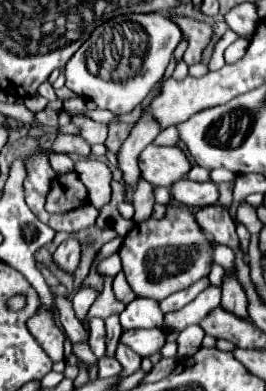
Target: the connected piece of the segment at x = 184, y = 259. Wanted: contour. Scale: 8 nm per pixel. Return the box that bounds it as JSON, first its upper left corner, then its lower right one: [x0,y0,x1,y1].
[119,206,211,300]

